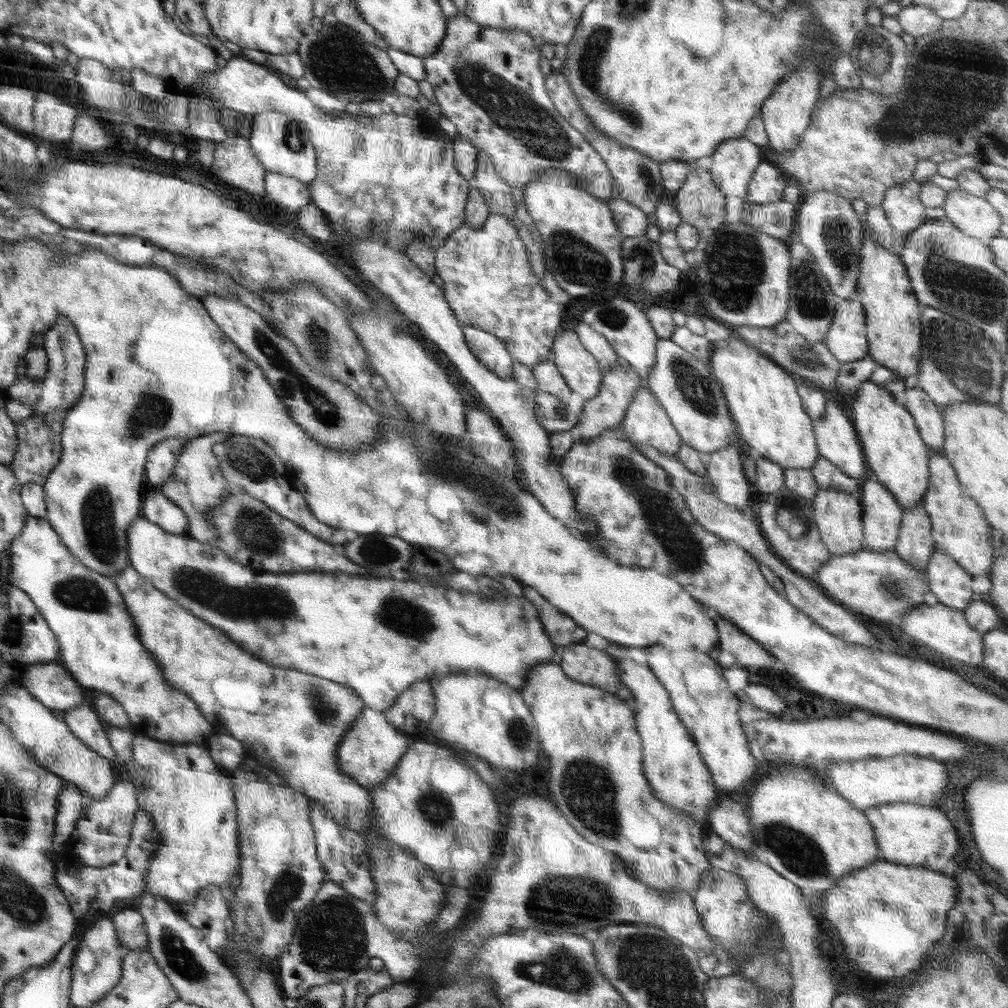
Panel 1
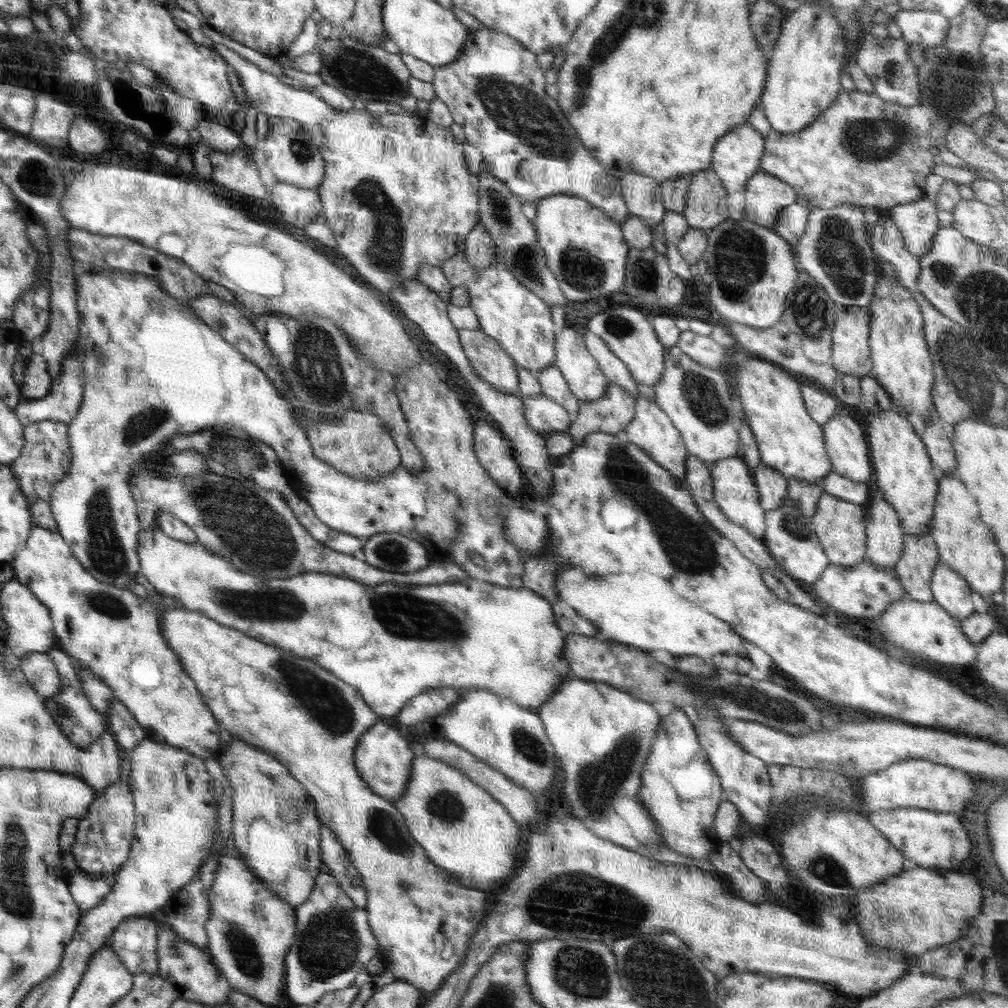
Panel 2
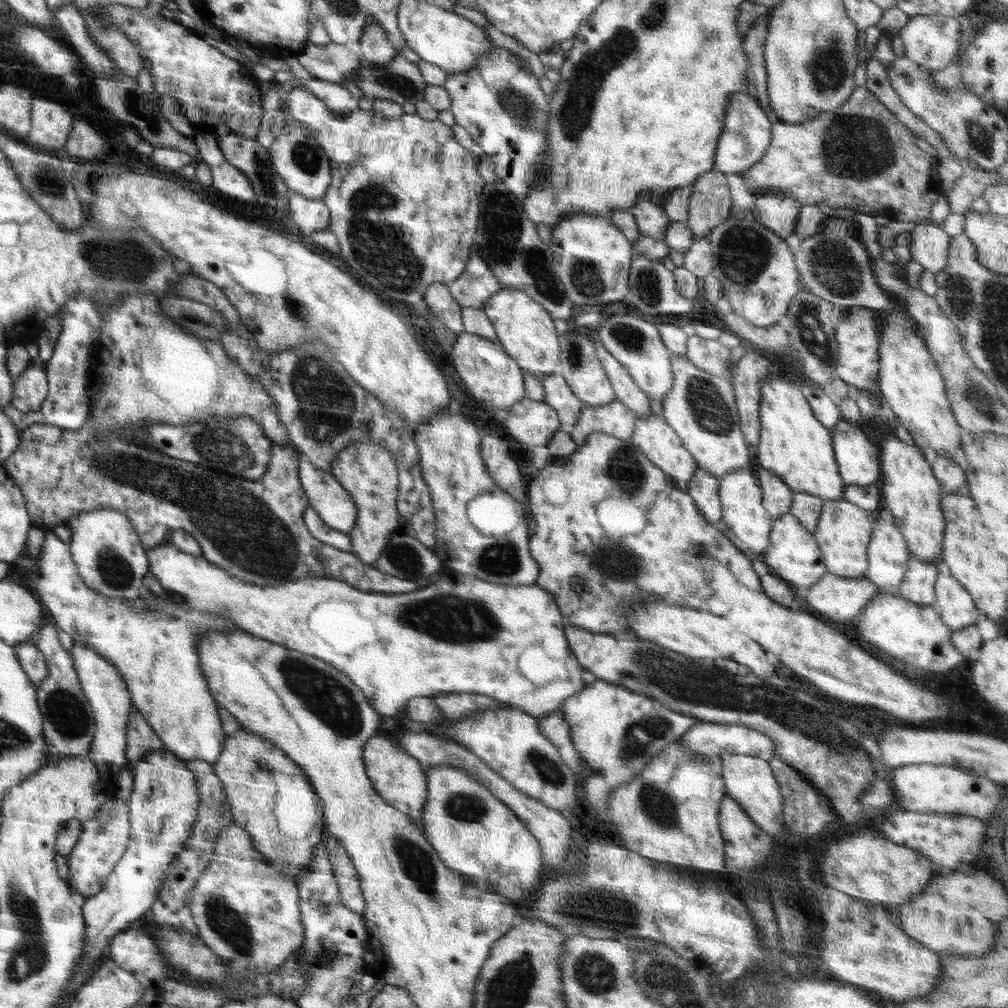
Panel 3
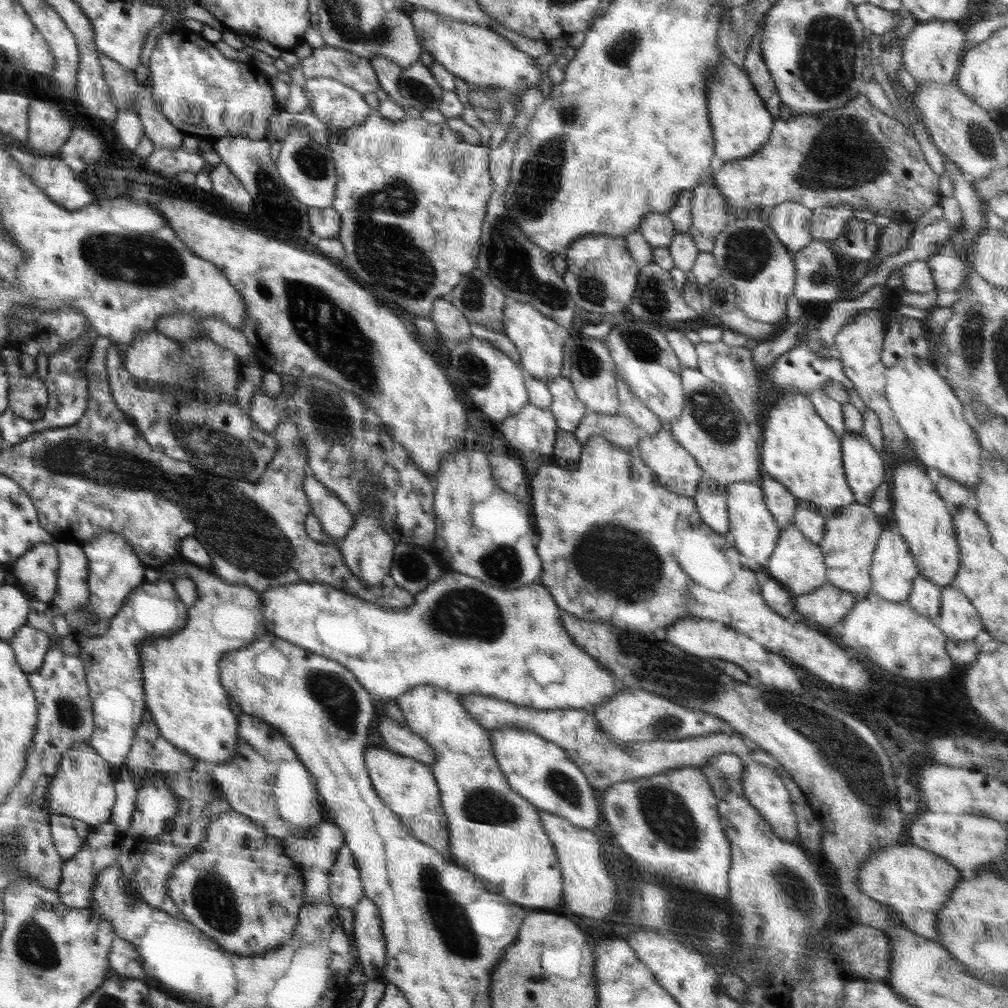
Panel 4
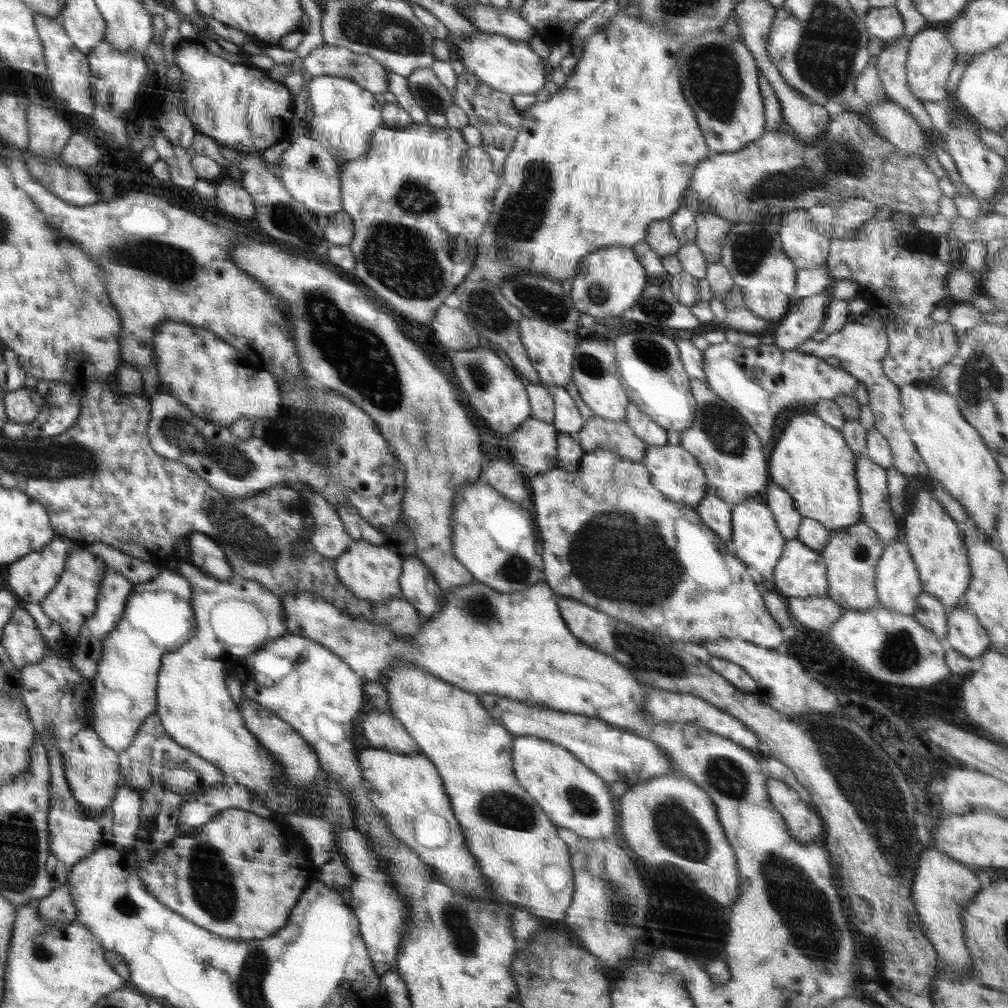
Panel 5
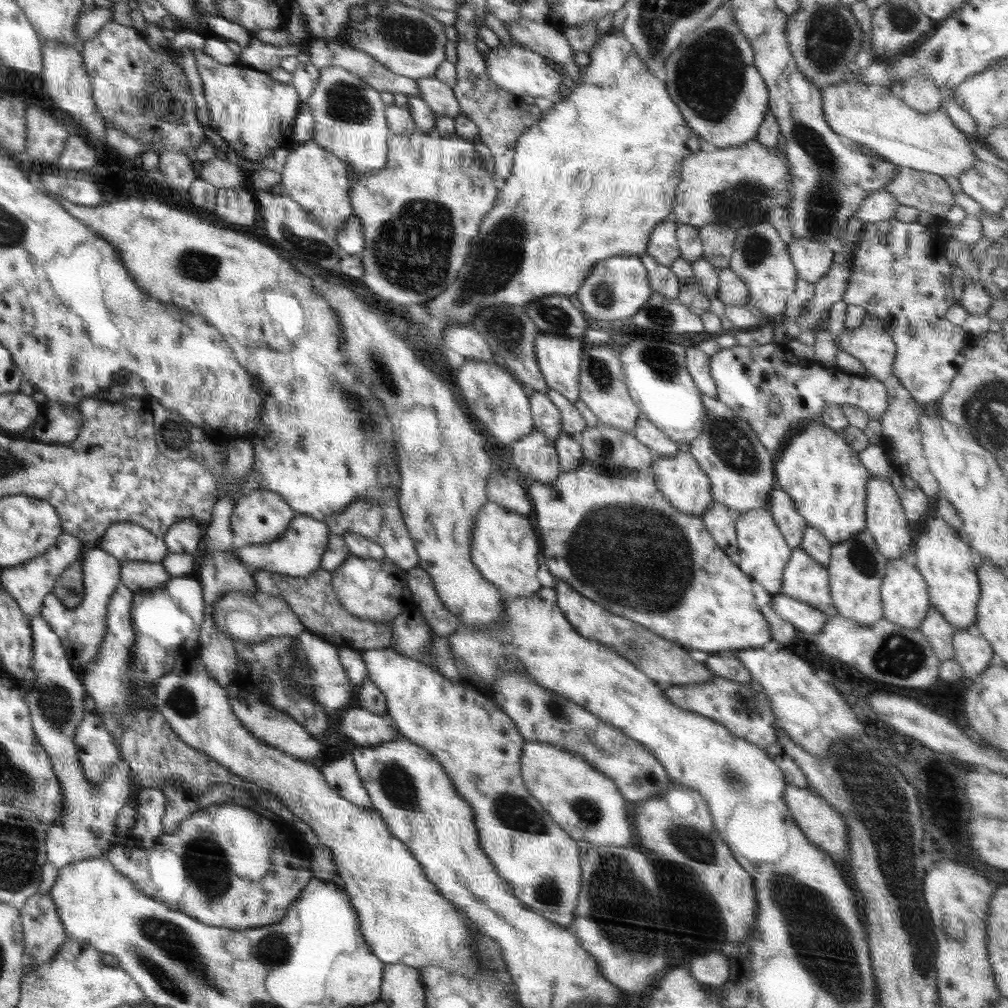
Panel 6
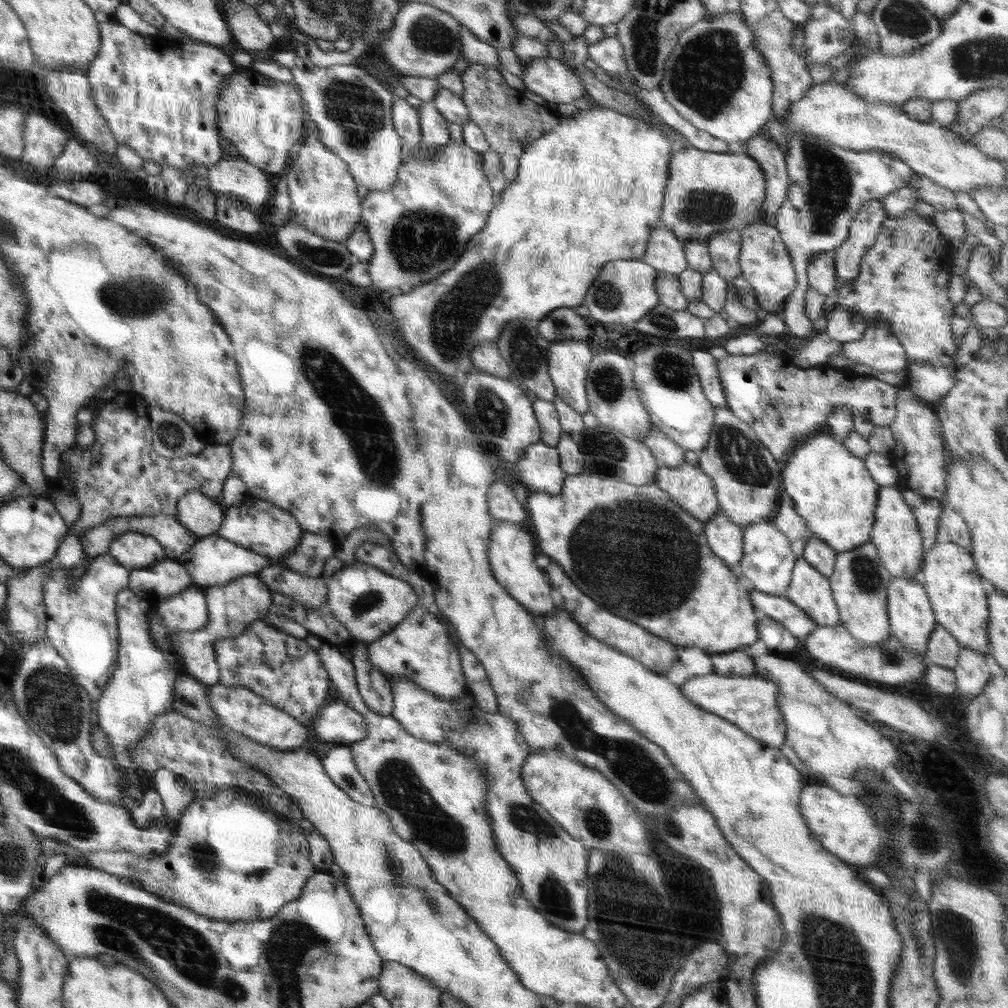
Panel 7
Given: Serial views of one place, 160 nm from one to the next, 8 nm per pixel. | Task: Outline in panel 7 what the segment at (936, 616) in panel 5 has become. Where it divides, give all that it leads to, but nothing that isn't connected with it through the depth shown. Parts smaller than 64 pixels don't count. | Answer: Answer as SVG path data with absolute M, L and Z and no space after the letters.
M938 625L929 636L925 663L953 669L956 666L961 644L943 626Z

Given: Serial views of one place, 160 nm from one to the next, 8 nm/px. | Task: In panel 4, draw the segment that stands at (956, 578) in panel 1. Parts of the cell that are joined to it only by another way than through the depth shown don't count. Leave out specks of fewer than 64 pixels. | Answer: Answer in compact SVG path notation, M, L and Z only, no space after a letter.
M951 584L941 588L941 611L936 623L946 636L966 642L974 641L984 628L971 600Z

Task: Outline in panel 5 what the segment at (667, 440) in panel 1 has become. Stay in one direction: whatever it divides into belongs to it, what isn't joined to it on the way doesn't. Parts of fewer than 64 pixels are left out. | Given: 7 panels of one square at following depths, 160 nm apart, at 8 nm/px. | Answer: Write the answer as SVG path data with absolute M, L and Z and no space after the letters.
M668 443L666 446L649 446L642 463L650 474L652 485L679 505L696 508L710 491L704 470L697 458L681 445L673 446Z

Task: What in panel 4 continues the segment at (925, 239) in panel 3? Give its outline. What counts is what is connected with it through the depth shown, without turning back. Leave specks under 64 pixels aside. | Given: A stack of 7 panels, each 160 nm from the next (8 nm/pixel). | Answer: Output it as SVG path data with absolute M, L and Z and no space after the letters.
M946 241L935 255L928 258L927 263L935 280L936 289L946 292L956 291L962 284L967 265L957 257L956 249L951 242Z

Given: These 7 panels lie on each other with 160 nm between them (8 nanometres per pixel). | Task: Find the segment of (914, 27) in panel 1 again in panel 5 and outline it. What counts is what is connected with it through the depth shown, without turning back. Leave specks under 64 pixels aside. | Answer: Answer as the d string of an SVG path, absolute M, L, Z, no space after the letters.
M935 26L921 30L911 40L907 52L906 78L912 94L923 102L938 102L947 96L949 75L955 65L955 48L952 46L948 35Z

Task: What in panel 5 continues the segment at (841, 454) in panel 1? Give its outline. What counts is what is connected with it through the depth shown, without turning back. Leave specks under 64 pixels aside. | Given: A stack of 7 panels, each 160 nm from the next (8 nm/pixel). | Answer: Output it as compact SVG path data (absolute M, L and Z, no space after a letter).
M857 454L855 460L862 521L873 528L888 546L898 538L900 526L890 506L887 468L872 462L867 454Z

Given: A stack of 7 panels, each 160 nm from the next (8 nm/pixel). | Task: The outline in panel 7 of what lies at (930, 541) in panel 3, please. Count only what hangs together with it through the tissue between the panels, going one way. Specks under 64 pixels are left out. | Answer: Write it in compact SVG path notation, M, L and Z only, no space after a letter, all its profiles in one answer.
M935 542L923 558L919 579L932 605L937 624L943 626L961 646L988 656L991 652L987 633L989 610L984 577L977 571L970 551L949 542Z

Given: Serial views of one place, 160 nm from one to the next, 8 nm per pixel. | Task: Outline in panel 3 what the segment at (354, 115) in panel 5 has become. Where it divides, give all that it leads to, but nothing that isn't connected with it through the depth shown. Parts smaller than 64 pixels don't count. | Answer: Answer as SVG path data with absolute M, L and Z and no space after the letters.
M318 78L313 80L301 81L297 80L298 86L302 89L310 91L317 96L324 104L337 115L347 115L354 109L358 109L359 97L354 96L343 88L340 84L331 81L324 81Z

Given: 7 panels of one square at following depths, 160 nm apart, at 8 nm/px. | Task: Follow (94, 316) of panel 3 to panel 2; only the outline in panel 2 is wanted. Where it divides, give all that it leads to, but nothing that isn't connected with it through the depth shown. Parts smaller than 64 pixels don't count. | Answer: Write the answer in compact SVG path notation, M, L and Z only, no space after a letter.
M80 342L63 362L61 376L53 381L52 390L41 399L21 399L13 408L24 427L44 420L69 424L78 416L82 406L83 389L80 385Z

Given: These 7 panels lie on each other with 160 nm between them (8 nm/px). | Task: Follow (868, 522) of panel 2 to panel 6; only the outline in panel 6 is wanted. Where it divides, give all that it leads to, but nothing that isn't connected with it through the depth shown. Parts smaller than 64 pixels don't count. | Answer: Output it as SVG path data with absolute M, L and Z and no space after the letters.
M909 555L890 559L885 566L885 575L880 587L883 617L906 628L918 629L931 607L928 587Z

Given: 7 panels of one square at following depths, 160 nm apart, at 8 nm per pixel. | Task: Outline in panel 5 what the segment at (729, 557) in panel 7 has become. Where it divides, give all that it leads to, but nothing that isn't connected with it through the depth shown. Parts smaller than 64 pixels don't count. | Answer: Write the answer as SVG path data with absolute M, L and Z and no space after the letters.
M710 490L695 509L707 531L714 531L726 544L730 544L732 538L731 516L735 505L722 500Z

